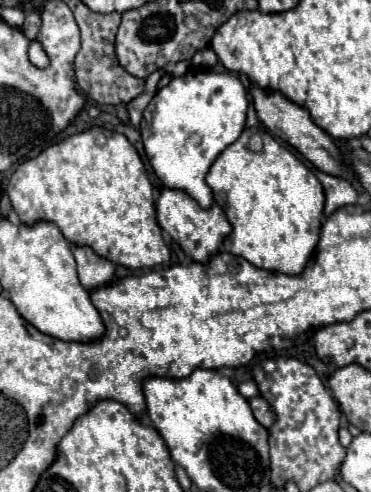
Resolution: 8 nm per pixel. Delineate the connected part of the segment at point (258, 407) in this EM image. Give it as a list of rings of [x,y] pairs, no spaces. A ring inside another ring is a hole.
[[[256,396],[256,398],[250,398],[250,406],[252,406],[252,412],[254,412],[256,420],[258,420],[258,422],[260,422],[262,426],[270,428],[270,426],[274,424],[276,416],[274,416],[274,412],[270,410],[268,402],[266,402],[266,400],[262,398],[262,396]]]

